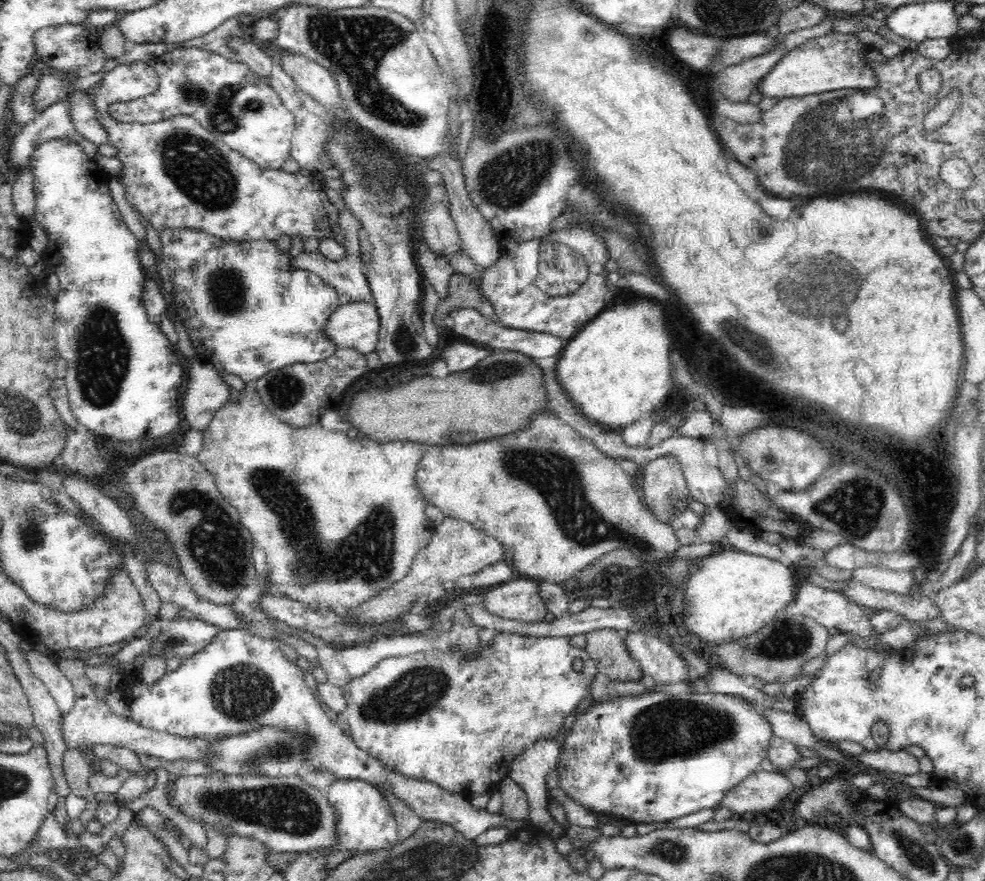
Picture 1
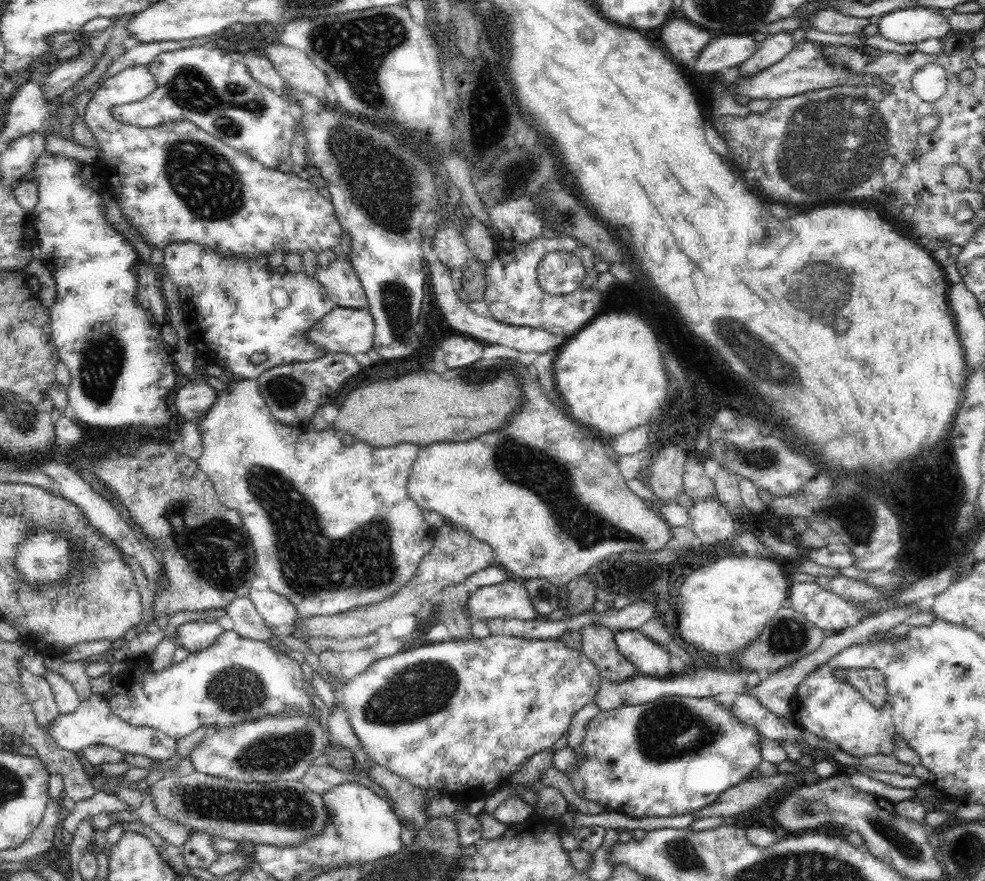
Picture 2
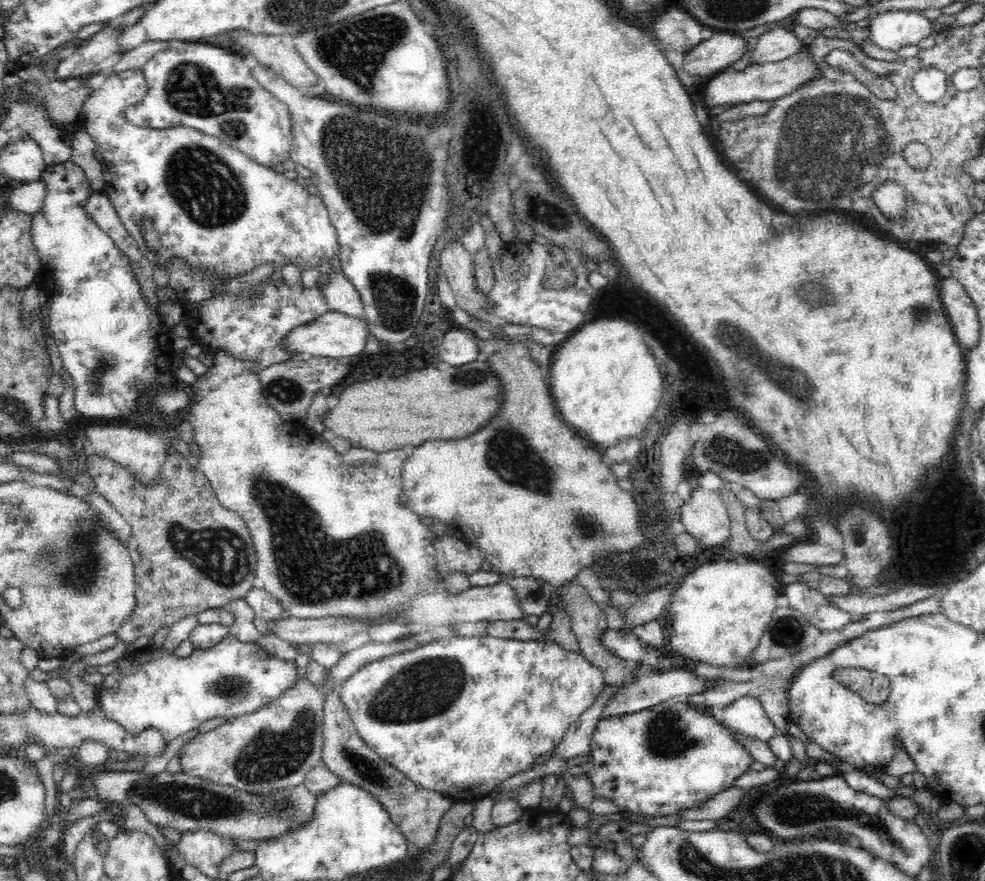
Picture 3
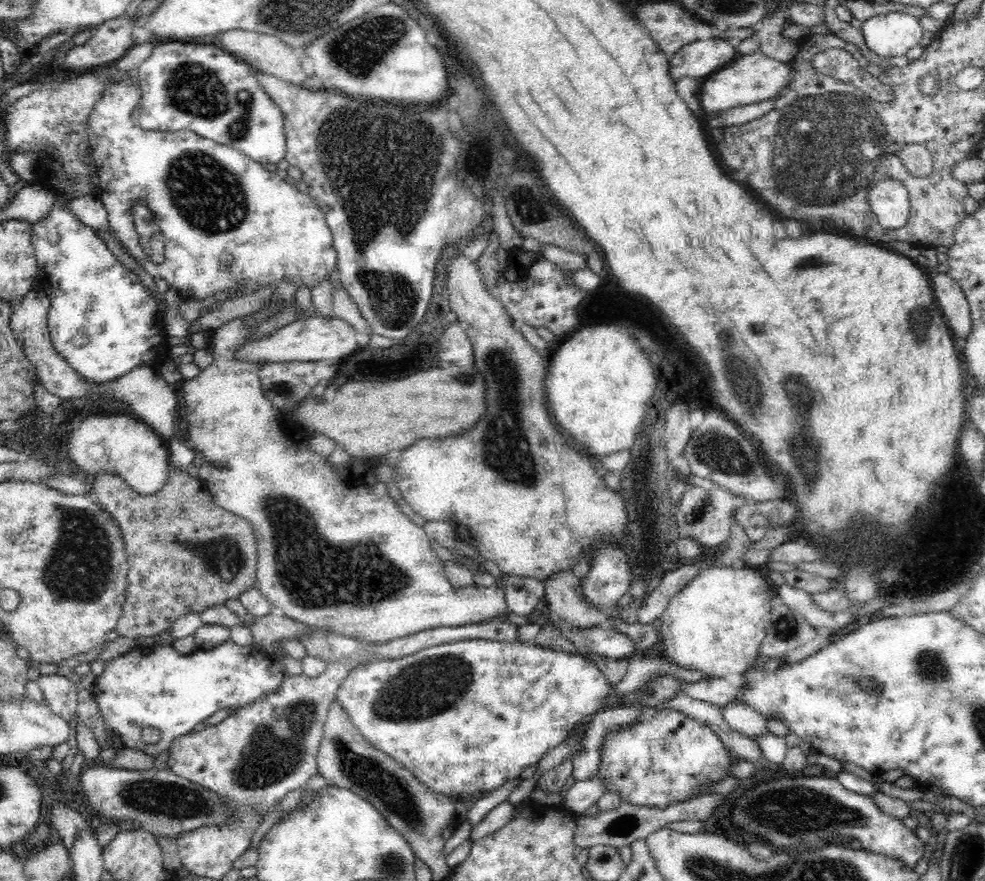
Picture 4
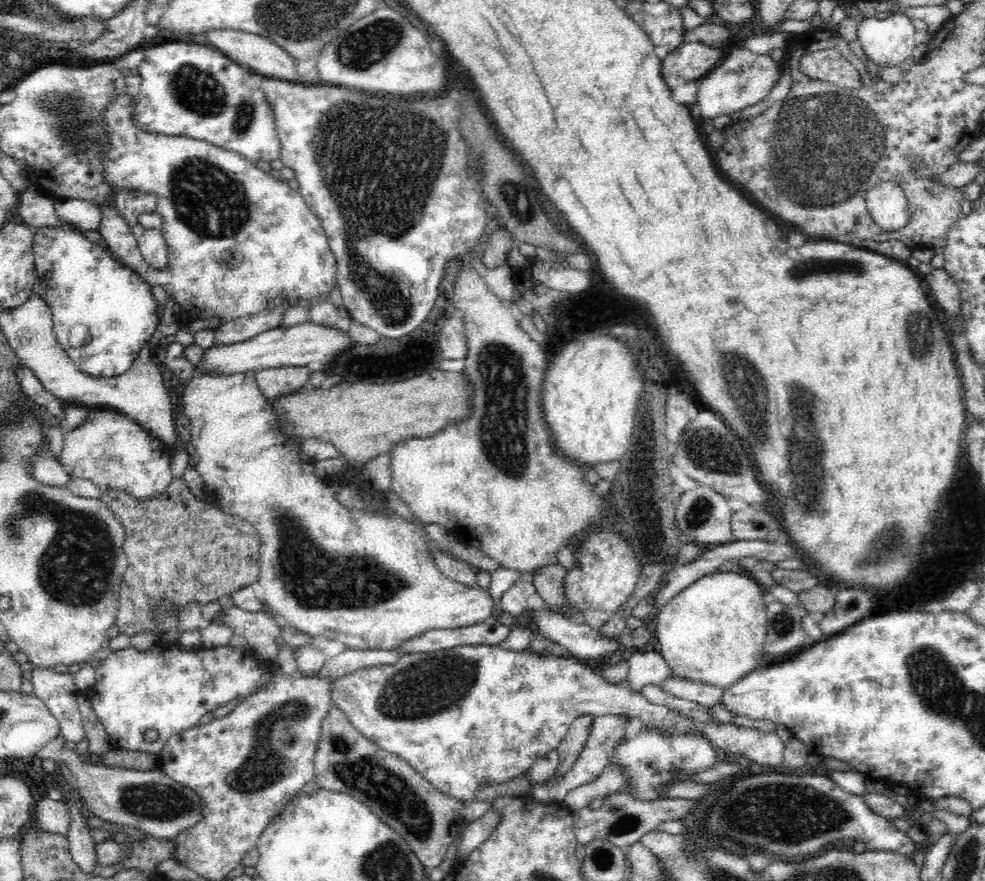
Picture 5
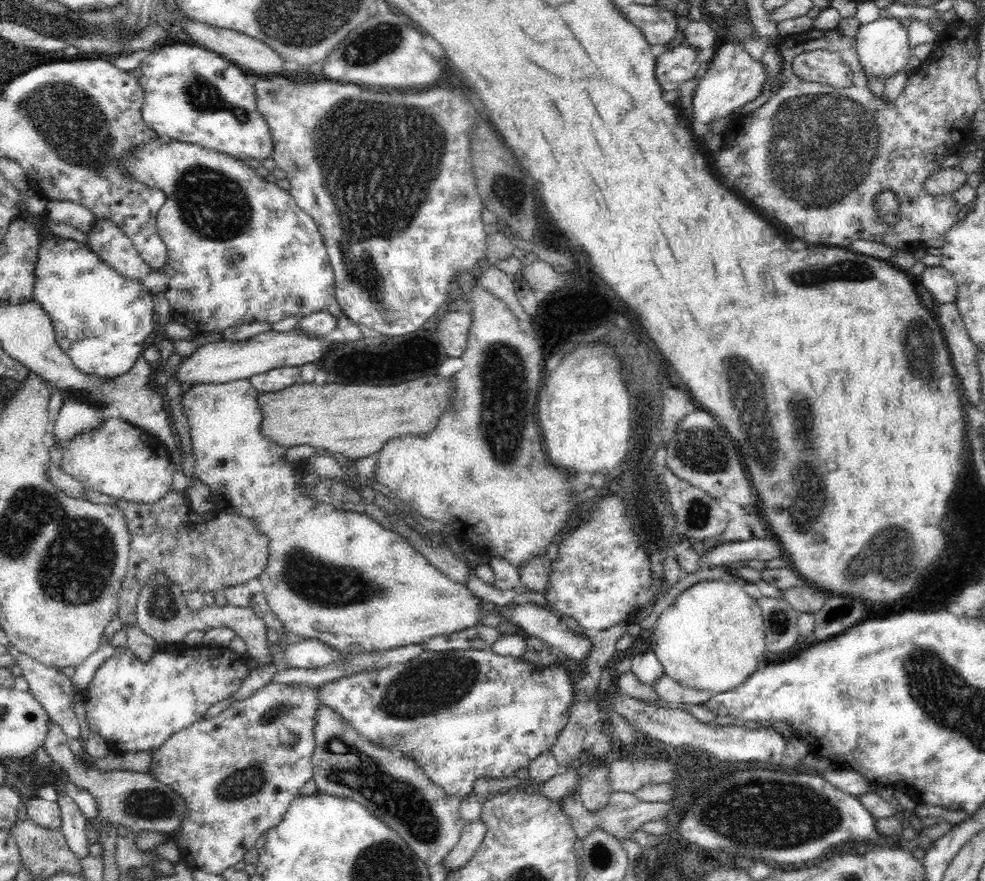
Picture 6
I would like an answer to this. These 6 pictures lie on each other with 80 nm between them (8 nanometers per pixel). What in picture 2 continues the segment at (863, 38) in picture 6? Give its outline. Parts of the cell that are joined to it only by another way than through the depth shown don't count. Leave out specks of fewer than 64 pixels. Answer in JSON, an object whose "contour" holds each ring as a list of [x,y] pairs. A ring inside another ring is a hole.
{"contour":[[[909,7],[897,9],[887,13],[878,19],[878,35],[898,44],[919,44],[924,40],[942,39],[950,34],[950,18],[941,15],[940,9],[928,9],[924,7]]]}

